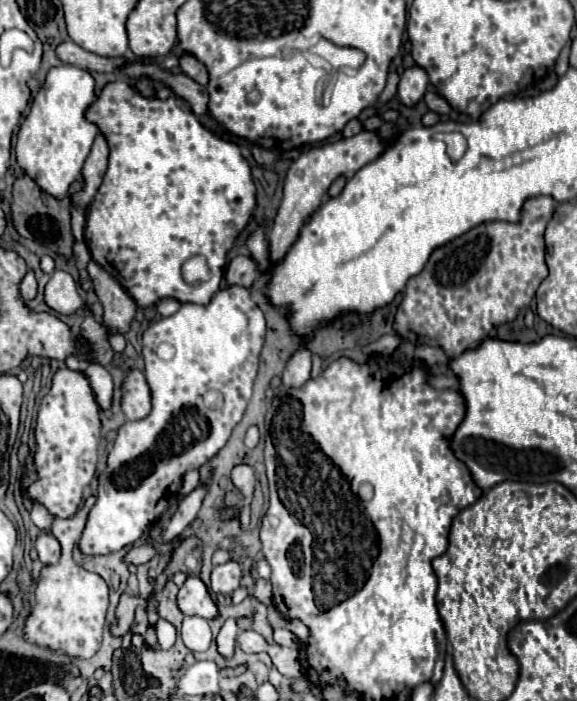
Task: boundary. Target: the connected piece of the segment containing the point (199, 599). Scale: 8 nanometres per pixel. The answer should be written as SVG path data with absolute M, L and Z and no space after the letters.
M189 575L185 585L179 589L177 607L183 615L197 615L197 617L203 617L203 619L213 619L217 615L217 605L211 601L211 595L209 595L207 587L203 585L203 581L197 575Z

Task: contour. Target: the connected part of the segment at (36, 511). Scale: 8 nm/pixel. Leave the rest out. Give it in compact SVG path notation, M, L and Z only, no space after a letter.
M35 503L29 513L31 513L31 521L33 521L41 531L47 531L47 529L49 529L49 525L51 525L51 521L53 521L53 515L51 515L43 505Z

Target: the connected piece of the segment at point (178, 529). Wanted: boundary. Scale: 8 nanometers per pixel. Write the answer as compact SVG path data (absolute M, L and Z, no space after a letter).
M209 475L205 481L201 481L189 495L185 495L185 497L179 501L177 511L175 511L175 515L171 517L171 521L169 521L169 525L167 525L165 533L163 533L163 539L165 539L165 541L171 541L171 539L175 539L177 535L181 535L181 533L189 527L189 523L197 517L197 511L199 511L199 507L201 507L201 503L203 503L203 497L205 497L205 493L207 493L209 483L211 483L211 475Z

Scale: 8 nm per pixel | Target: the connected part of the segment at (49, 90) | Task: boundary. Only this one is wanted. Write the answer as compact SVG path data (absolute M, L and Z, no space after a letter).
M75 65L53 67L33 101L31 113L19 129L15 145L17 165L53 197L65 197L71 183L79 179L93 139L99 133L99 129L85 119L85 109L95 101L93 89L95 81L89 71Z

